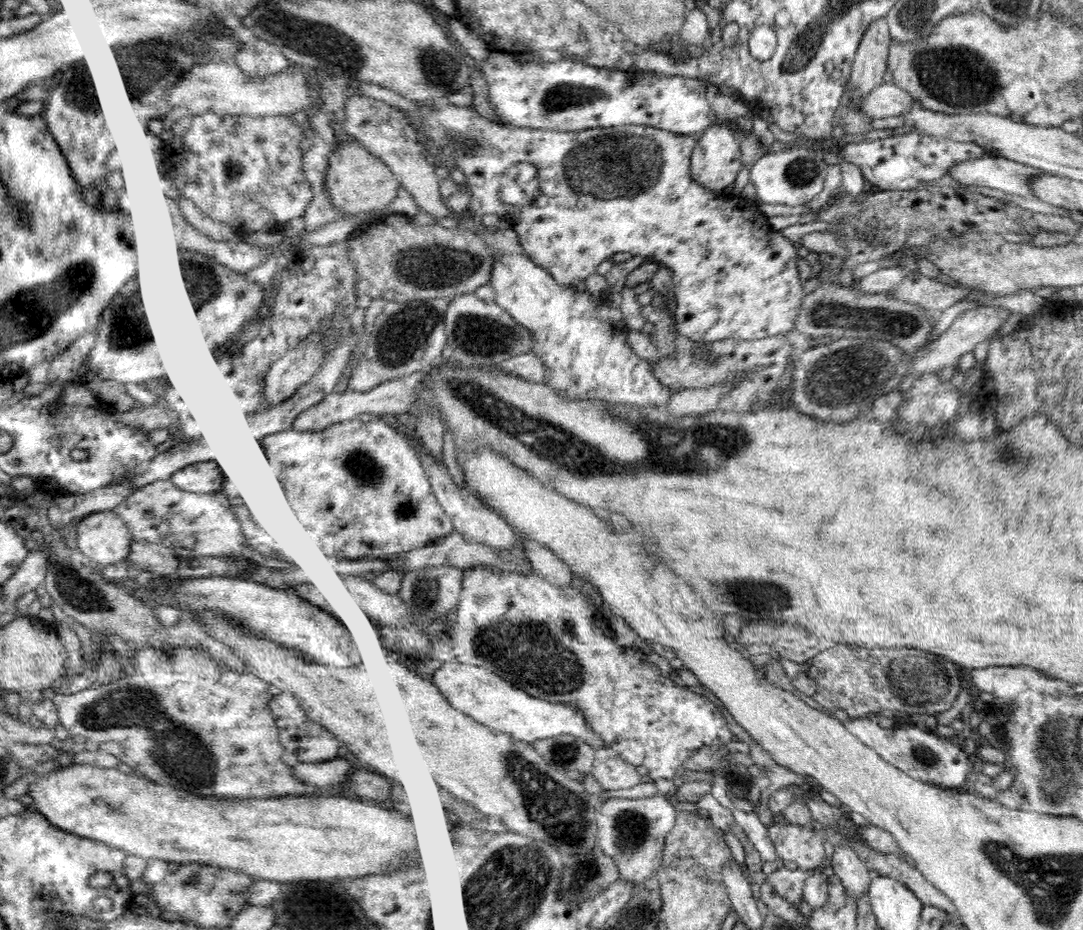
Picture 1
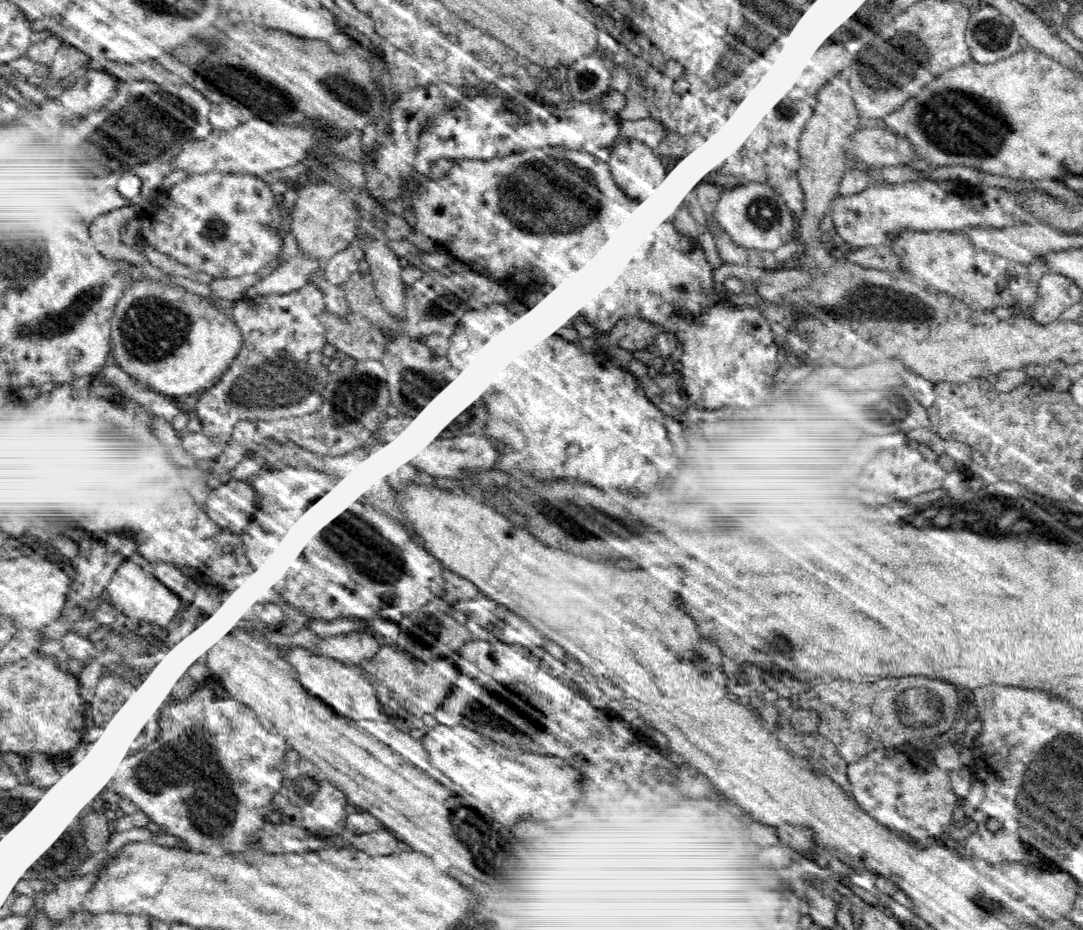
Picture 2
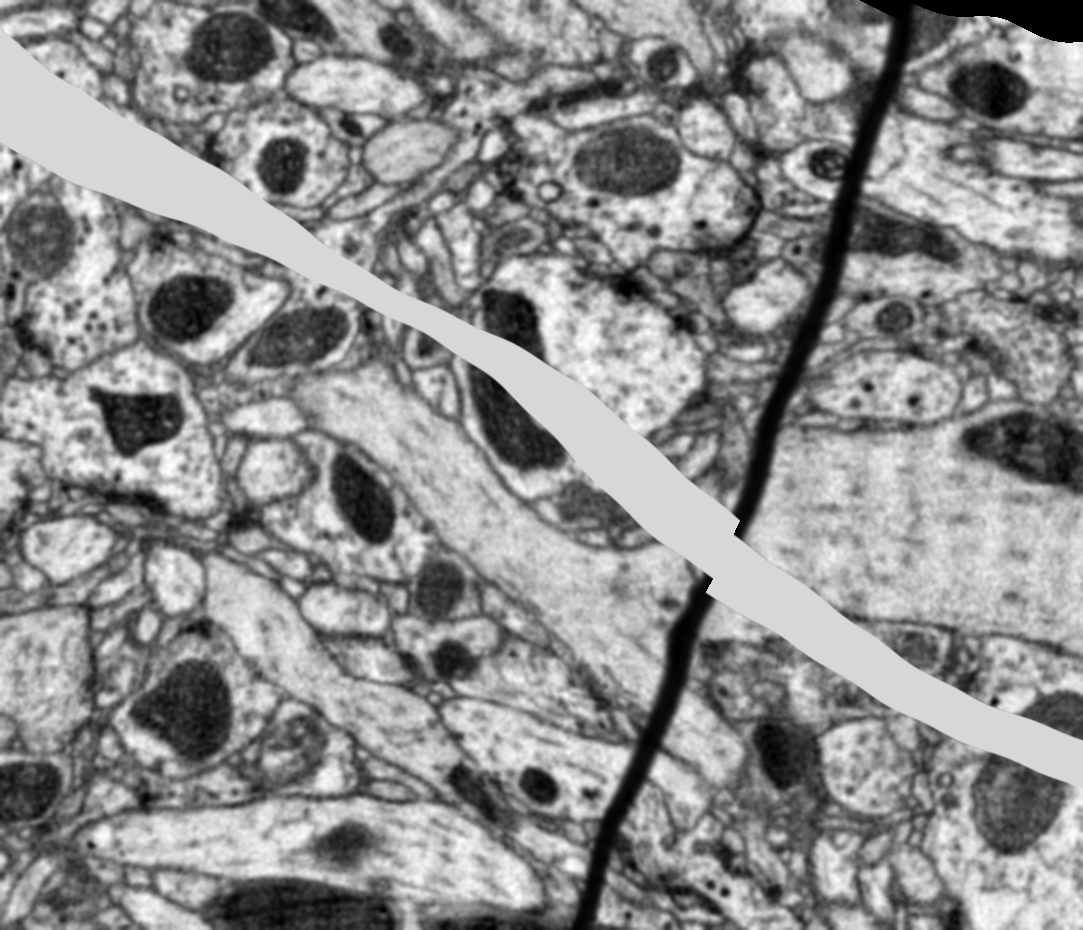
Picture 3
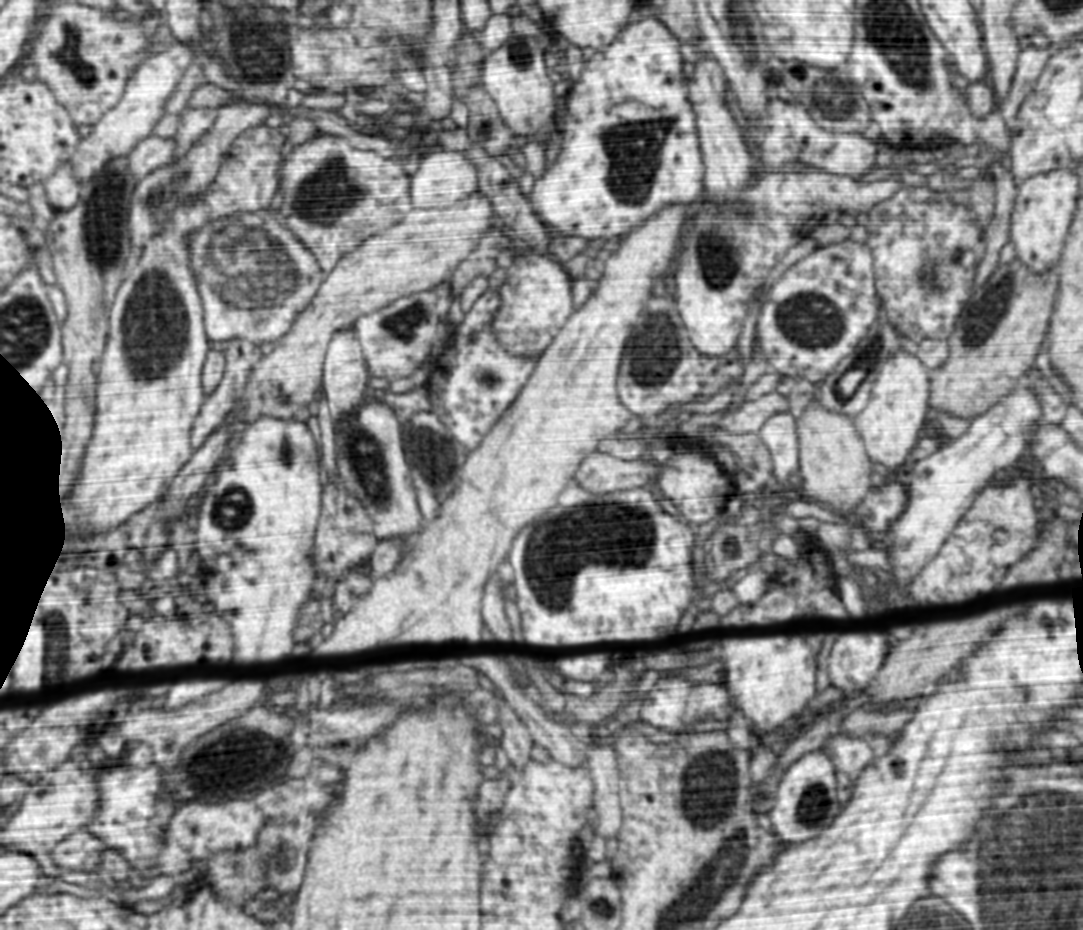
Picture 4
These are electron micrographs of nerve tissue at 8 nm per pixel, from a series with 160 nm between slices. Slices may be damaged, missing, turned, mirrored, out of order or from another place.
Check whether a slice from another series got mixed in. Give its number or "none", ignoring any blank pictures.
none

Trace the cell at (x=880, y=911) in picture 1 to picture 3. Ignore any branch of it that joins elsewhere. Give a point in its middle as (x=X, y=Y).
(x=834, y=860)

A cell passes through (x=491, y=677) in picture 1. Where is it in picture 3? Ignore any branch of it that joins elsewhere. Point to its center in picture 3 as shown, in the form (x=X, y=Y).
(x=552, y=771)

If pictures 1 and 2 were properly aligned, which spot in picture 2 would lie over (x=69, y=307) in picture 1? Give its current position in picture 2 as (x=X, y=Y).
(x=73, y=328)

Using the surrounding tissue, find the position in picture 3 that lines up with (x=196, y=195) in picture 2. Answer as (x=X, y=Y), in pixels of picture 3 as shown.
(x=262, y=126)

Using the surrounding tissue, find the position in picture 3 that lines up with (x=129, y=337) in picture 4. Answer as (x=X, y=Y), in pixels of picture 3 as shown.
(x=378, y=873)

